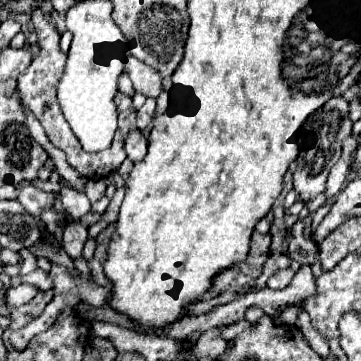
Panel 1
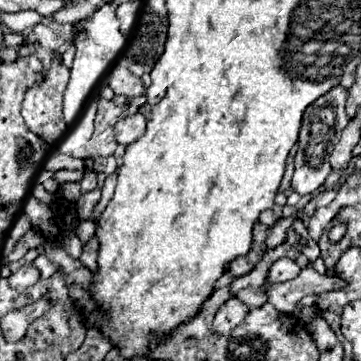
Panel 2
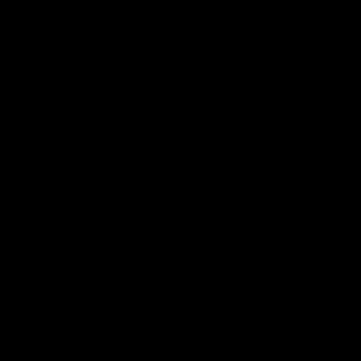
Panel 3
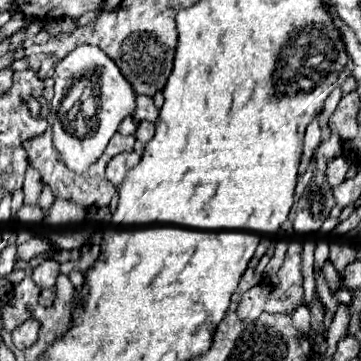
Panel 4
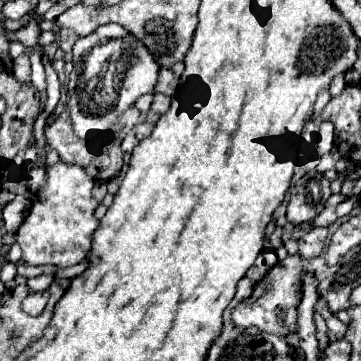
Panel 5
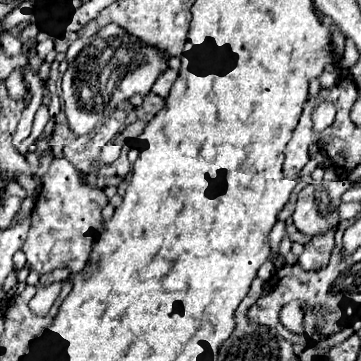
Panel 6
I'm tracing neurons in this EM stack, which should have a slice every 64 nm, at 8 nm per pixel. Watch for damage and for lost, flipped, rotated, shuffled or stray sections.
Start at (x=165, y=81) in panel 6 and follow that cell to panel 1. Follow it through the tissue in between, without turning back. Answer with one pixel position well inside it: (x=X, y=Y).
(x=146, y=81)

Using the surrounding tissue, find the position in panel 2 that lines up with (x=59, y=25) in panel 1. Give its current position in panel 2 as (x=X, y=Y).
(x=60, y=37)

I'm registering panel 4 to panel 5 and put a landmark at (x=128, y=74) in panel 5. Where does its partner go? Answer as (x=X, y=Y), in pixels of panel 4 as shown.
(x=112, y=98)

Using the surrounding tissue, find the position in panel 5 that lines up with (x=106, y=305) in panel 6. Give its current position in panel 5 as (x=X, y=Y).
(x=98, y=305)

